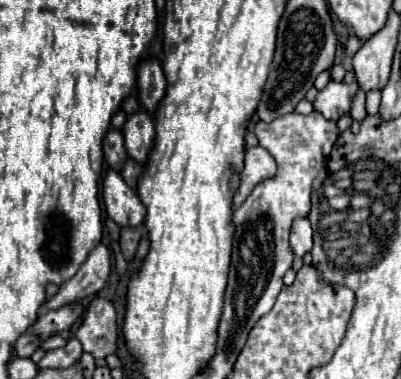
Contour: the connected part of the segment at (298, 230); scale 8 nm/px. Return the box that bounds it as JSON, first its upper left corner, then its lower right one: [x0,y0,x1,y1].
[290,219,312,257]

